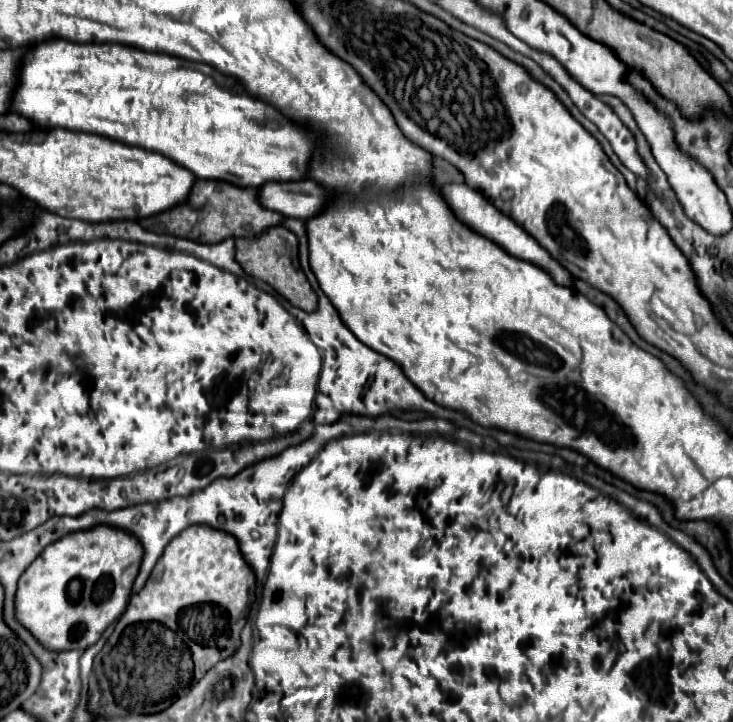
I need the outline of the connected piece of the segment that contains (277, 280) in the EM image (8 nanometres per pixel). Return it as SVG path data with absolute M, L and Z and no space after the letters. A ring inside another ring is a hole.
M284 226L270 228L254 240L238 238L236 240L236 262L240 262L240 266L244 268L244 272L248 276L268 282L276 292L280 292L288 302L292 302L292 306L296 306L304 312L314 312L316 310L318 296L312 290L310 282L306 280L306 274L300 268L298 238L296 238L294 232L290 232L290 236L288 236L288 228L284 228Z

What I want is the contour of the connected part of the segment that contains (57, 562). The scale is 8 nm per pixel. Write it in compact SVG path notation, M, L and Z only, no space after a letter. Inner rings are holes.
M96 526L64 536L60 542L48 546L48 550L44 550L20 576L14 598L14 616L48 650L86 650L100 638L106 626L126 610L140 558L142 546L138 540L112 526Z

